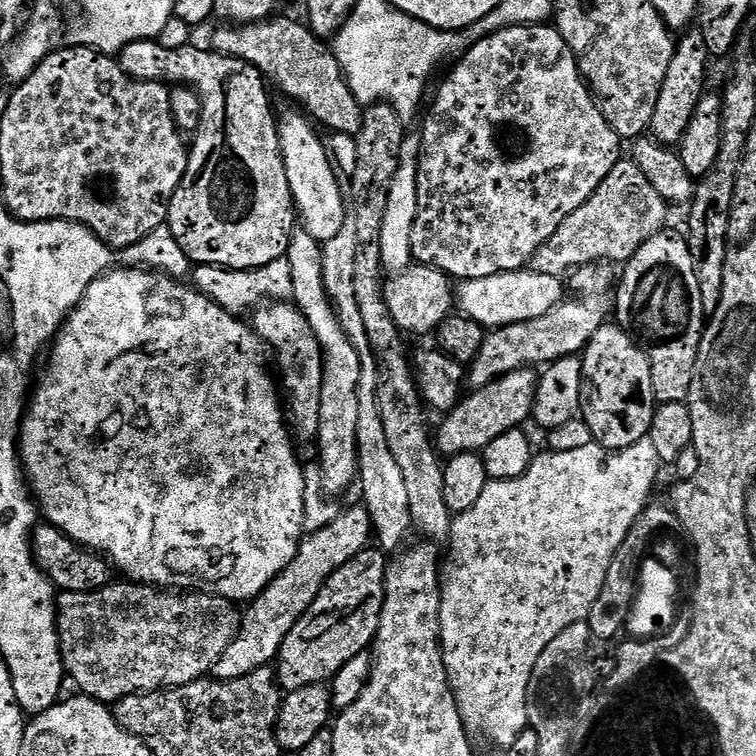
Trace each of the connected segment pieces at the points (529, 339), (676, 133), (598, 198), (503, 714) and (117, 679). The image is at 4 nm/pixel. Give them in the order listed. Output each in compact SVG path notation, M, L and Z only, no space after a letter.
M579 298L565 299L554 310L550 310L542 318L530 318L526 322L511 324L505 328L489 331L482 342L482 350L472 361L466 380L472 383L473 389L484 388L499 376L518 370L547 366L567 356L583 353L584 347L594 338L594 334L606 322L610 308L604 305L603 299L581 300Z
M688 30L681 36L684 37L676 40L676 53L674 58L670 58L666 78L662 78L662 90L658 93L658 103L654 105L654 118L650 129L652 139L669 146L679 145L686 134L686 126L690 126L690 118L694 118L694 110L698 110L698 102L706 94L704 83L708 80L710 63L706 42L699 30Z
M621 158L614 170L610 170L610 174L598 186L598 190L594 190L594 194L590 194L590 198L582 202L582 206L578 206L578 210L574 210L574 214L570 214L566 222L562 222L562 226L558 226L552 237L532 255L531 271L564 278L572 269L599 260L611 260L617 266L623 265L647 240L665 231L664 223L668 220L668 212L669 205L664 203L658 190L650 186L646 174L642 174L642 170L638 170L638 166L634 166L630 158Z
M642 439L634 446L623 448L621 452L614 452L602 447L601 444L592 443L590 446L582 446L582 450L570 450L569 452L553 452L544 450L544 453L533 455L532 464L518 478L513 480L489 480L488 484L482 490L482 494L478 497L478 502L474 502L474 506L470 506L470 510L459 513L452 521L452 529L446 541L448 547L448 561L445 559L442 564L442 579L440 581L440 652L444 655L444 665L446 666L446 674L448 675L448 684L452 688L452 692L456 695L456 705L460 711L460 717L464 723L464 727L469 733L476 734L481 732L488 740L493 740L500 747L500 750L507 750L510 746L514 746L514 738L518 738L518 734L522 734L522 730L528 727L528 687L530 686L530 678L534 674L534 666L538 662L538 658L542 658L542 650L546 650L546 646L550 646L550 642L554 642L554 638L558 638L558 634L562 634L562 630L566 630L566 626L574 626L575 624L583 624L588 619L590 610L594 606L594 602L598 602L598 594L602 594L602 582L606 582L606 570L610 570L610 562L614 558L614 554L618 550L618 546L622 546L624 536L630 534L630 530L634 526L634 522L644 513L644 509L650 503L648 495L652 492L652 487L656 484L656 475L662 471L662 465L658 458L658 453L654 451L654 442Z
M113 582L93 592L60 592L56 602L56 633L67 679L77 684L83 695L109 706L127 696L141 692L159 692L165 688L186 686L207 677L214 662L222 658L226 646L236 640L242 612L233 601L206 592L191 590L169 594L154 590L151 584Z

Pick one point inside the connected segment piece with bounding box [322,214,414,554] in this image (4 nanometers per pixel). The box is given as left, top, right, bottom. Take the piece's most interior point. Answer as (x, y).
(385, 497)

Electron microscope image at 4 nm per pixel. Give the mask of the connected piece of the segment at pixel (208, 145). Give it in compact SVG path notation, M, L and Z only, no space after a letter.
M135 40L134 42L130 42L119 52L118 59L121 70L130 78L134 78L135 80L167 82L172 86L187 85L189 88L195 89L195 92L201 100L202 116L200 128L194 133L194 139L192 141L196 141L194 141L193 144L191 141L186 174L174 194L174 198L170 202L170 206L168 207L168 219L166 221L167 228L174 234L178 246L182 246L182 250L188 256L189 261L196 266L209 264L210 266L230 268L232 270L250 270L251 268L261 268L275 260L285 259L288 255L288 243L298 224L298 213L296 205L292 202L290 182L286 178L286 170L284 169L284 159L282 158L282 150L280 149L278 116L272 113L272 100L268 97L270 88L264 77L260 75L260 71L254 66L250 66L244 60L223 56L211 50L205 50L205 52L203 52L202 49L195 48L195 46L179 48L178 50L166 50L156 40Z

